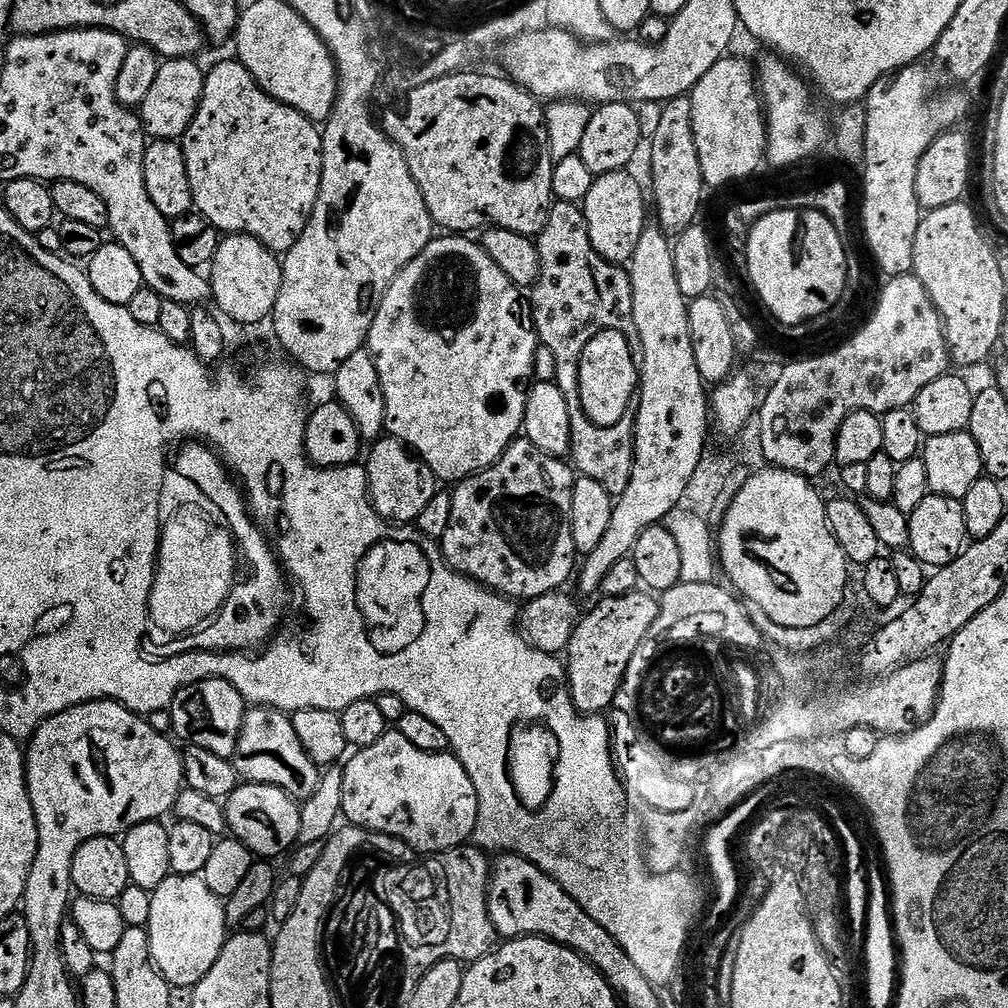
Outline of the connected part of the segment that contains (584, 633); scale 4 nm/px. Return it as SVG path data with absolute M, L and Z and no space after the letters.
M644 590L625 596L604 596L601 601L583 613L566 653L568 689L576 709L585 714L604 714L615 705L630 658L642 646L642 638L650 634L650 626L654 626L654 618L660 613L657 597Z

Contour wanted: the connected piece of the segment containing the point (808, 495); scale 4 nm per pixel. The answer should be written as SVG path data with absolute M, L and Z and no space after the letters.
M764 466L761 472L758 472L758 470L753 471L749 481L746 482L746 486L742 487L738 496L734 498L734 502L731 503L730 510L726 511L725 520L718 527L718 564L722 569L723 575L724 572L728 575L729 581L727 580L727 583L747 603L754 603L760 606L774 622L778 622L779 625L784 627L815 626L824 618L829 618L830 614L834 613L834 610L838 610L838 606L846 600L844 591L848 588L848 571L850 571L850 565L846 554L842 550L842 546L838 546L838 538L834 538L834 534L830 530L828 506L825 497L820 497L816 493L815 486L812 484L815 483L809 477L800 476L797 472L787 472L785 468Z

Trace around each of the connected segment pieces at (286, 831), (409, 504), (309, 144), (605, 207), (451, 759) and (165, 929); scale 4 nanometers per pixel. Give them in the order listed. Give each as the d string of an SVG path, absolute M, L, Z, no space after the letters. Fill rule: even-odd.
M241 783L223 801L228 832L251 850L253 857L272 858L297 847L300 839L300 804L278 786Z
M381 438L371 445L372 453L368 456L368 496L374 510L384 520L405 526L415 525L418 514L434 498L438 491L436 475L426 466L420 457L413 454L408 445L401 440Z
M235 58L224 60L211 69L207 69L204 77L204 93L200 99L198 110L194 114L194 122L186 130L182 137L182 147L186 158L186 174L190 174L190 190L192 191L192 203L195 211L212 223L221 234L235 234L238 236L252 236L258 242L262 242L269 250L277 254L288 252L302 238L302 230L310 222L310 214L318 202L318 190L322 182L322 154L324 152L324 137L321 129L313 121L306 119L298 110L278 102L270 94L266 94L258 86L256 79Z
M621 170L595 177L590 192L582 203L594 250L603 260L621 266L631 261L634 249L638 247L638 238L642 238L650 220L650 204L646 199L645 185L643 188L630 173L631 171Z
M390 730L382 734L374 746L359 749L355 755L343 765L342 782L342 816L351 827L390 834L409 844L416 854L449 852L472 840L472 831L478 822L478 790L474 790L470 774L466 774L462 762L451 751L418 750L400 731Z
M203 875L168 876L166 882L162 882L162 886L158 886L152 893L147 929L152 962L172 987L195 988L198 982L202 982L202 978L210 974L210 966L218 962L218 954L222 954L224 941L230 935L230 925L226 922L224 913L224 900L215 896L210 886L206 886Z

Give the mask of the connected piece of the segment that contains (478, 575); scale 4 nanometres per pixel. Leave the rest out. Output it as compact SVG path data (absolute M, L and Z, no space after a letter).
M526 438L513 440L497 464L455 485L452 492L454 511L442 541L444 559L452 571L516 602L527 602L563 589L578 568L574 530L570 526L570 502L574 498L576 478L571 463L538 450L538 446Z

